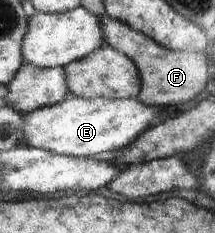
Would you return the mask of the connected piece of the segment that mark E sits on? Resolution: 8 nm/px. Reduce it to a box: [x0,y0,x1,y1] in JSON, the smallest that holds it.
[22,93,161,158]

